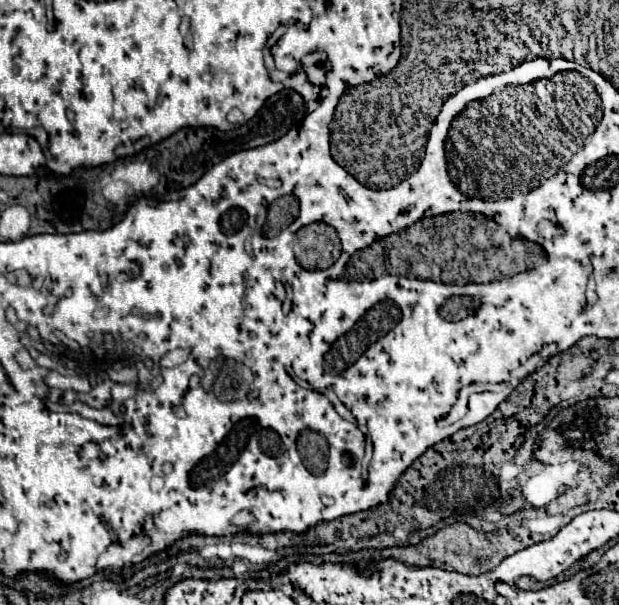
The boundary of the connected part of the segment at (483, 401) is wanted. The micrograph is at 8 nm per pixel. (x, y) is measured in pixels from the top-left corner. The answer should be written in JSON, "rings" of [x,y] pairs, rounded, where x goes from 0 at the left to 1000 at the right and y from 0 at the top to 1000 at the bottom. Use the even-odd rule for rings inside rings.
{"rings":[[[777,648],[777,651],[761,651],[756,663],[754,691],[748,694],[748,701],[767,701],[767,694],[780,694],[787,691],[813,661],[819,658],[819,651],[806,651],[806,648]]]}

